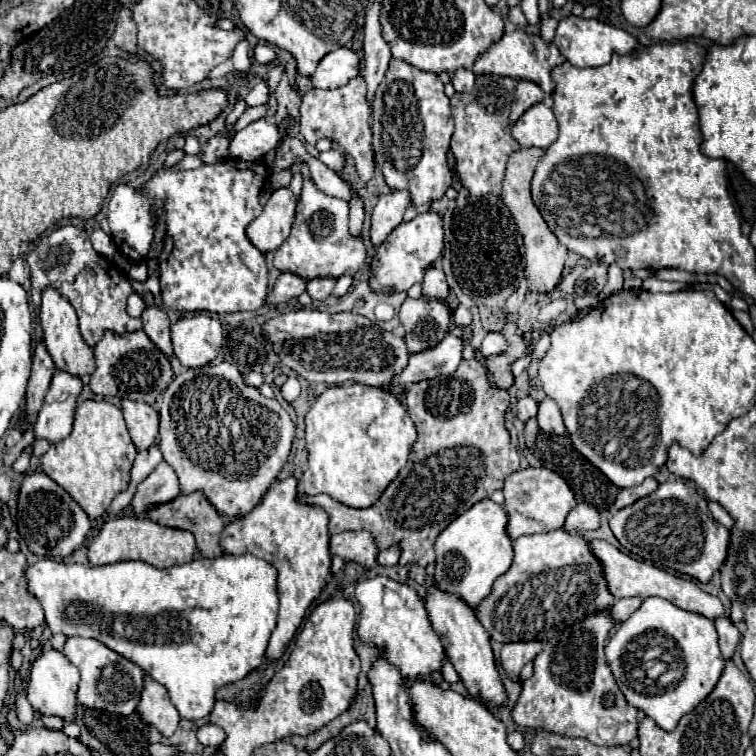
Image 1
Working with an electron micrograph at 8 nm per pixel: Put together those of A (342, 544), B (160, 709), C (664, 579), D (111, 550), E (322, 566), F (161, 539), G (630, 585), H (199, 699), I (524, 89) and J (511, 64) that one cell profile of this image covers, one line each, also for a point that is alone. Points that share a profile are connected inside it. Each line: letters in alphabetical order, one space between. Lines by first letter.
A
B
C G
D F
E
H
I
J

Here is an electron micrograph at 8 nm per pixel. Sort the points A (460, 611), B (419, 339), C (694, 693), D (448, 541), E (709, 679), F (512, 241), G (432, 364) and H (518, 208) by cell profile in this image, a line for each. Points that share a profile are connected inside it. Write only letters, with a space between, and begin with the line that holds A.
A
B
C E
D
F
G
H

